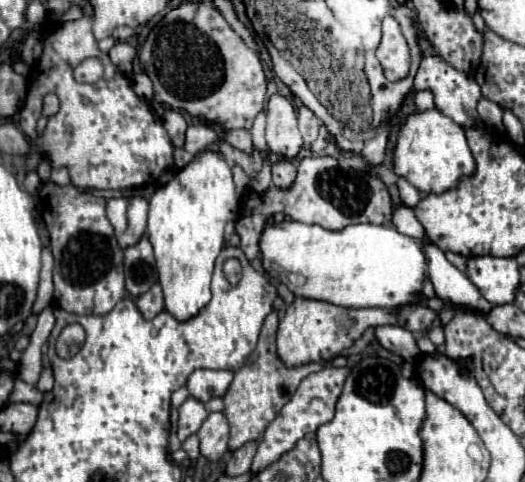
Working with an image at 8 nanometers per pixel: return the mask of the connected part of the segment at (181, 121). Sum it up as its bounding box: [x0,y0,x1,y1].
[163,109,187,147]

